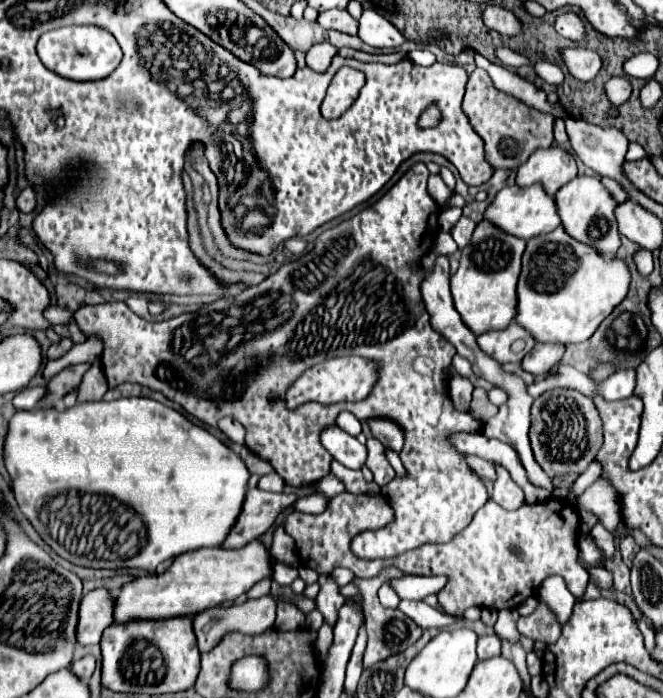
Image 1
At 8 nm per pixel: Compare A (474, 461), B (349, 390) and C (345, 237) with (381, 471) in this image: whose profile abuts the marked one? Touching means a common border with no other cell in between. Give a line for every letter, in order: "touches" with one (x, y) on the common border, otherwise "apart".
A: apart
B: apart
C: touches (389, 482)

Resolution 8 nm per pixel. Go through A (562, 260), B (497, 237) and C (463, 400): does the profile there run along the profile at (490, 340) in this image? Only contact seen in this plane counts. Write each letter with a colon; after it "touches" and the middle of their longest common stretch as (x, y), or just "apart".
A: touches (526, 330)
B: touches (495, 329)
C: apart

